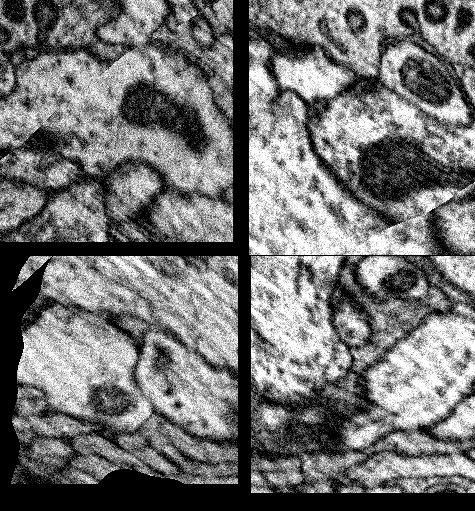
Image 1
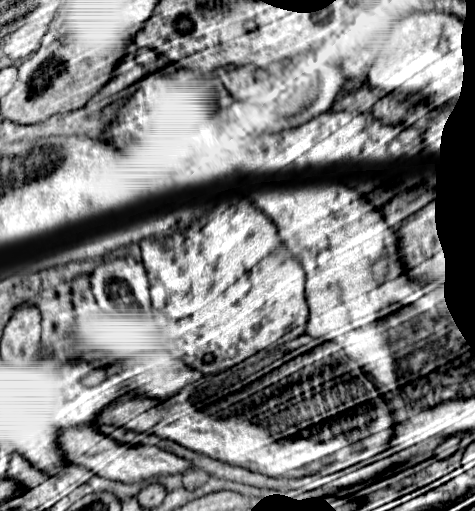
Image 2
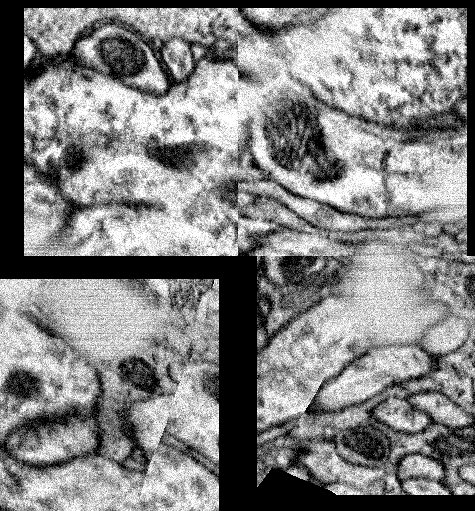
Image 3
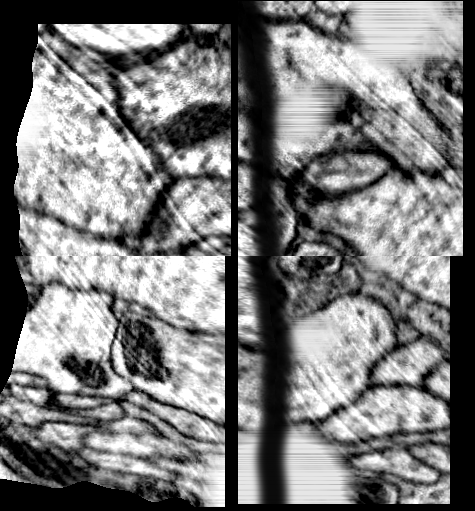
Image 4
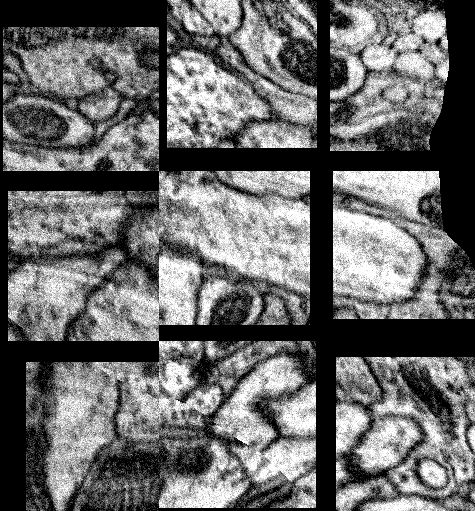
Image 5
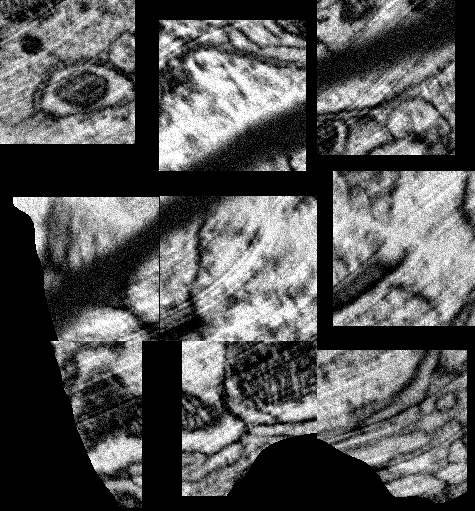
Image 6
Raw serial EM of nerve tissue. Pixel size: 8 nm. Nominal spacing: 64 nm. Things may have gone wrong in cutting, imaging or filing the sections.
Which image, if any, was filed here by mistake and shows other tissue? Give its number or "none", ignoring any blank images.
none

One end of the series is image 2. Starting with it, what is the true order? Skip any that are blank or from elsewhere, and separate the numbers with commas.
2, 5, 6, 3, 4, 1

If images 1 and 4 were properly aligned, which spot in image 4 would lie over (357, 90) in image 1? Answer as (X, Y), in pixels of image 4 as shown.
(202, 45)

